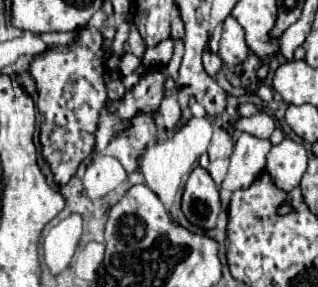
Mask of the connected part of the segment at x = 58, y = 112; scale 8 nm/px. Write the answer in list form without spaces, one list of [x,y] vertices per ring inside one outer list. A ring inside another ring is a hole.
[[[84,26],[76,34],[76,42],[68,44],[68,50],[46,48],[28,66],[30,76],[36,80],[38,114],[40,114],[40,146],[42,158],[48,162],[54,184],[64,186],[76,174],[80,162],[88,158],[96,146],[96,130],[102,108],[108,102],[106,96],[106,60],[104,60],[104,36],[92,26]]]

